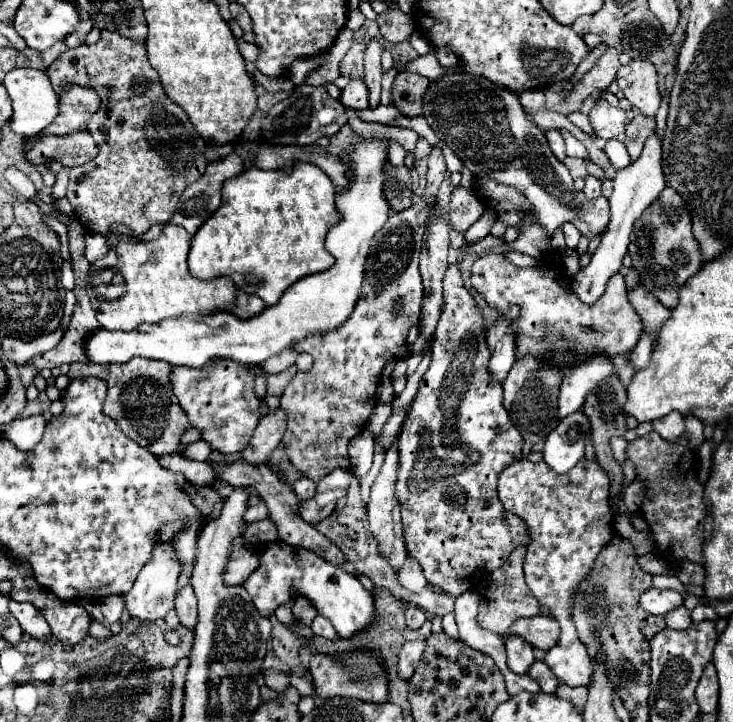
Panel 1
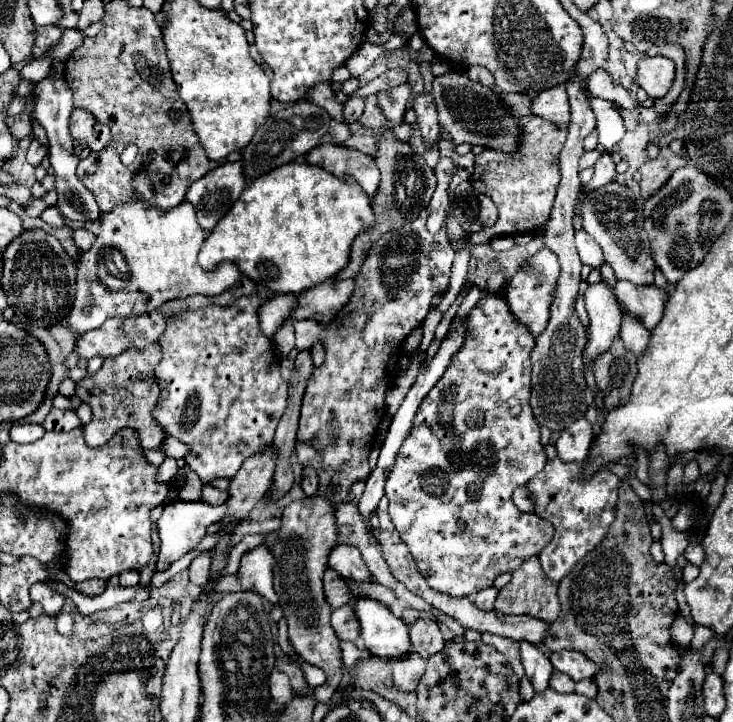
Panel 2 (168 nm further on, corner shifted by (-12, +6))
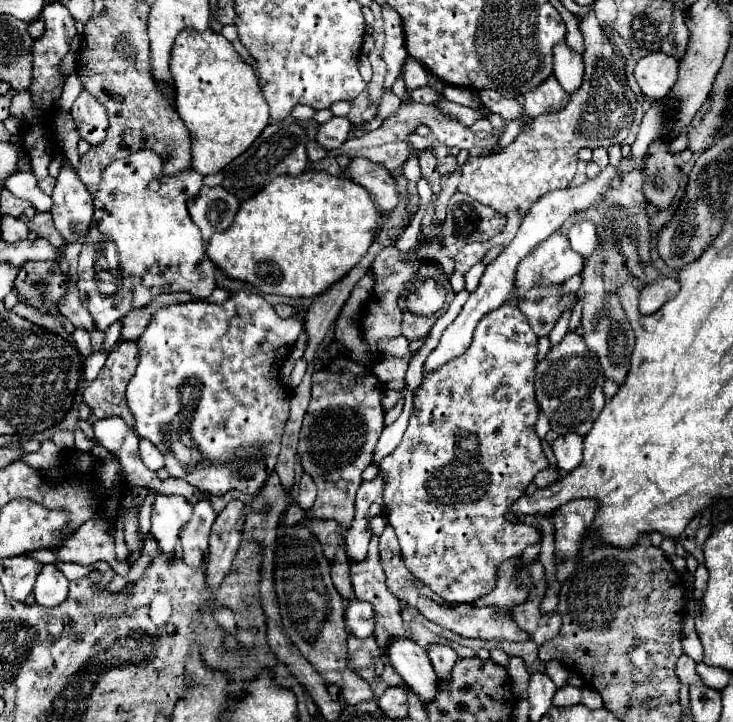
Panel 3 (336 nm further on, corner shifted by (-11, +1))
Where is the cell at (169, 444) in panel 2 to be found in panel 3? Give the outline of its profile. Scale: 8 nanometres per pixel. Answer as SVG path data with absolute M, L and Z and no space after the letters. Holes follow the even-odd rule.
M147 440L139 442L139 456L149 470L163 468L163 454L151 442L147 442Z

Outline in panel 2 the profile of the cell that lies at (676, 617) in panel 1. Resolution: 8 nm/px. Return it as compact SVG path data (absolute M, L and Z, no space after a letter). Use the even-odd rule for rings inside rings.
M678 615L678 619L672 623L672 641L674 641L674 645L686 647L686 645L690 645L692 637L694 637L694 625L688 623L688 619L684 615Z

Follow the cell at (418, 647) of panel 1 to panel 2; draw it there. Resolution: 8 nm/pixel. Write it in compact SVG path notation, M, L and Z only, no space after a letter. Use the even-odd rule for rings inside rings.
M416 651L394 659L392 661L394 685L400 691L416 691L416 685L424 675L424 669L426 669L426 659Z

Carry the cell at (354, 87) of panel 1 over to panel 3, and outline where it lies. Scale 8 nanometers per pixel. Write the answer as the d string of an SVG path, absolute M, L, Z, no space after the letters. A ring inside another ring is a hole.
M331 118L329 122L319 126L315 140L325 150L335 150L347 140L349 132L351 132L351 122L347 118Z

